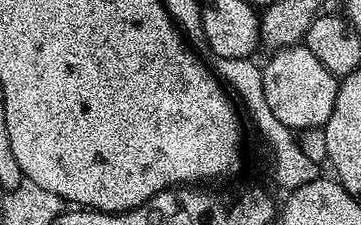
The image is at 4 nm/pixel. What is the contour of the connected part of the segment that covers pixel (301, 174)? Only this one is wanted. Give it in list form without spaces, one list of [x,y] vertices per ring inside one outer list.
[[[216,59],[214,70],[225,88],[238,100],[239,106],[252,118],[256,131],[270,159],[270,173],[277,185],[284,191],[301,188],[321,176],[317,163],[298,145],[297,136],[270,113],[270,105],[266,105],[266,93],[262,93],[262,67],[256,61],[239,59]]]

